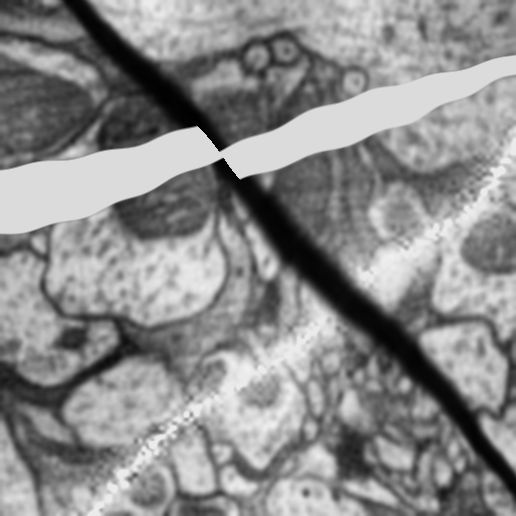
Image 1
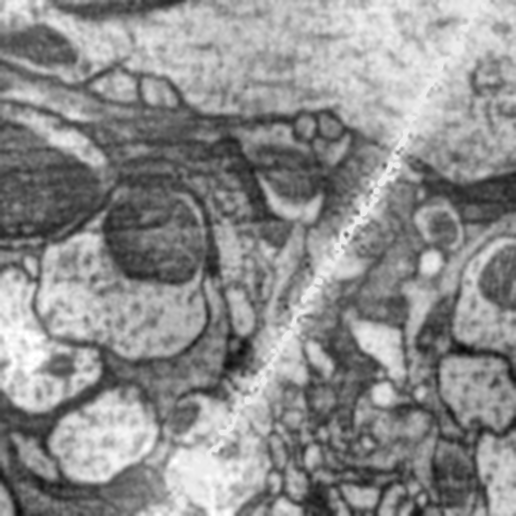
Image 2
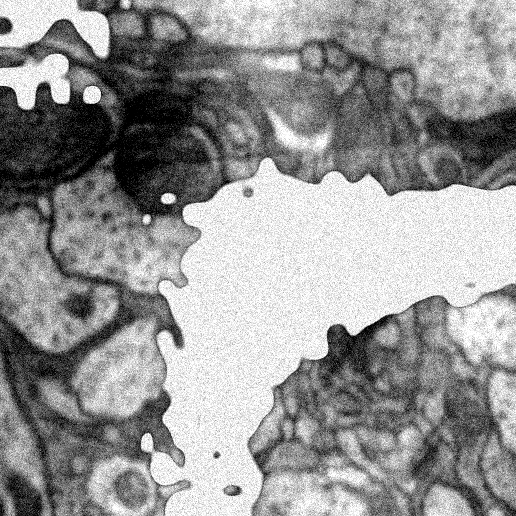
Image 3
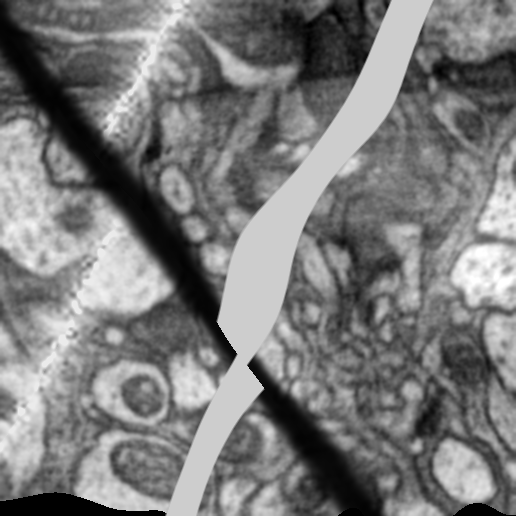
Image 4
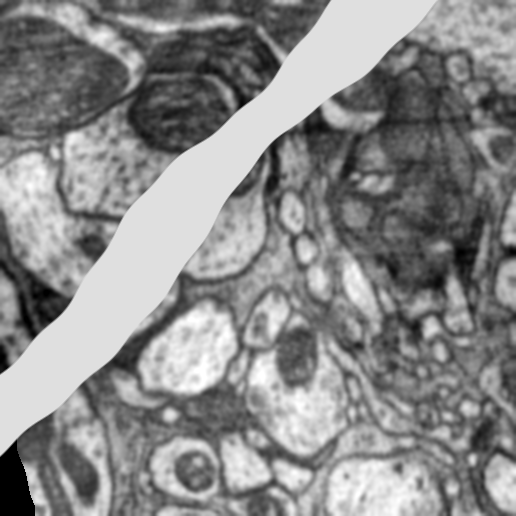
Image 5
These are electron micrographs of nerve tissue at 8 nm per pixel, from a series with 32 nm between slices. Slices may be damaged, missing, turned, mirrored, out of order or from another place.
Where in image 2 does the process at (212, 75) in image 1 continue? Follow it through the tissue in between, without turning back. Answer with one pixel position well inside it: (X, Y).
(283, 166)

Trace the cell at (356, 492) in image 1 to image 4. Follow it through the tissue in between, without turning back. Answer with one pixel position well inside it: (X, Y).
(347, 442)

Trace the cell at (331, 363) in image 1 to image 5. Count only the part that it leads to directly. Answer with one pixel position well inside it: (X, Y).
(353, 329)

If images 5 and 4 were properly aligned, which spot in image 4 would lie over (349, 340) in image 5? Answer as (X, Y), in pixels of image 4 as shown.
(304, 322)

